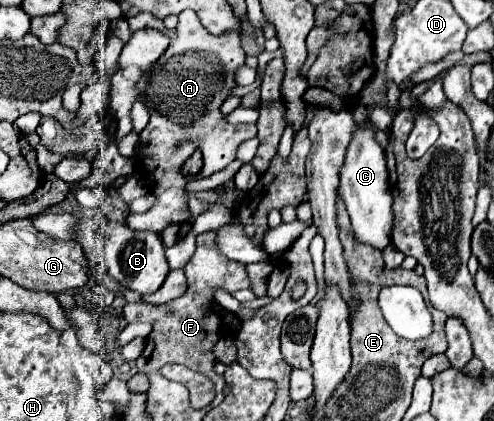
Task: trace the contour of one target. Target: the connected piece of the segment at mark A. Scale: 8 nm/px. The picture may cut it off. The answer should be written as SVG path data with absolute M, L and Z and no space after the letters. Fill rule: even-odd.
M179 16L177 38L169 44L169 48L165 50L163 58L159 58L159 62L151 70L147 70L143 74L143 78L139 80L139 84L137 84L137 92L139 92L143 104L151 112L149 124L139 134L141 136L139 154L141 156L159 158L157 160L159 164L155 168L151 168L147 164L147 166L141 166L139 172L143 172L145 178L149 178L149 186L153 186L153 192L157 194L157 202L145 214L131 214L129 212L127 218L125 218L127 228L131 228L131 230L153 230L153 232L161 232L169 224L187 222L189 220L189 212L183 210L183 194L185 194L183 186L189 180L203 178L203 176L211 176L211 174L223 170L227 164L231 164L235 160L235 154L237 154L239 144L257 136L257 126L255 124L229 124L229 122L223 120L223 114L219 112L221 102L229 96L231 88L235 86L233 72L243 62L245 62L245 52L241 48L241 34L237 30L231 30L231 34L213 36L211 32L207 32L201 26L201 22L199 22L197 16L191 16L191 18L189 16ZM195 148L199 148L203 152L203 168L201 168L199 174L189 176L189 174L183 174L183 164L185 164L187 158L191 158L191 154L193 154Z

